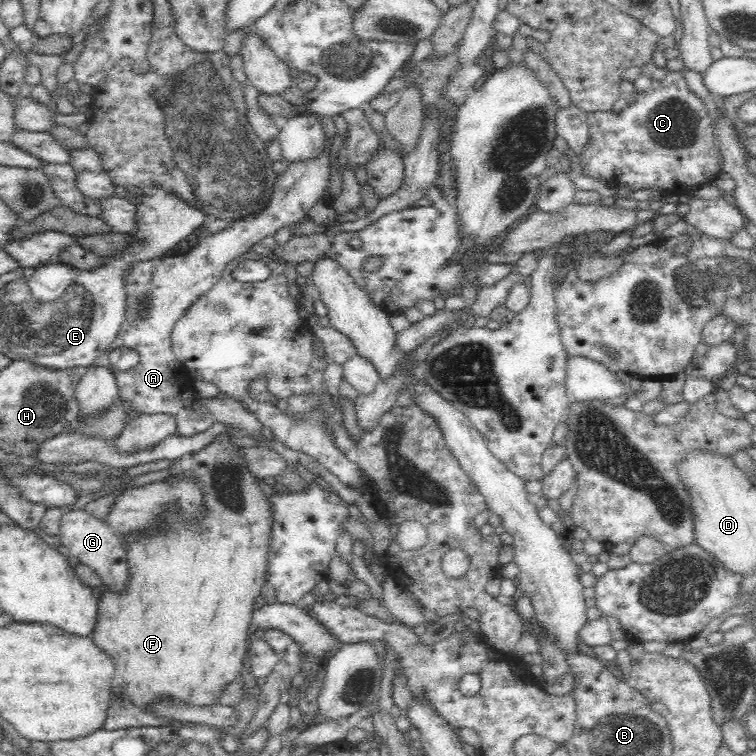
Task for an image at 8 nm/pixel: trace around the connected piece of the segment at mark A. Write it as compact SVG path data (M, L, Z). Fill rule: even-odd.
M324 136L324 144L316 156L291 162L276 178L272 196L254 213L228 220L228 228L206 238L199 238L198 246L191 248L186 254L150 260L138 267L132 267L126 280L125 320L112 341L109 352L126 346L138 352L139 362L126 371L112 367L108 356L95 358L93 364L112 370L118 385L118 395L122 400L132 403L133 414L171 413L176 417L177 434L180 436L194 436L214 424L215 420L210 411L200 403L198 396L194 396L192 380L188 380L188 374L184 374L185 366L177 359L171 347L172 328L186 308L216 284L228 263L250 251L251 247L261 242L265 236L274 235L281 227L296 223L307 216L309 209L317 204L318 197L325 192L329 182L330 157L327 152L330 152L330 146L332 138ZM140 296L147 296L147 300L153 304L146 320L139 316Z

